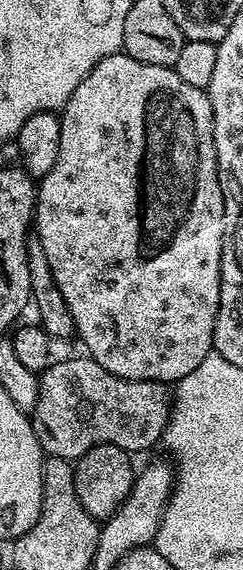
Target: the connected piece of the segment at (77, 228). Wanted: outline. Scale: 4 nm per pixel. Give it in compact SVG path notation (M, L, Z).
M118 52L99 60L95 68L82 80L79 88L67 100L60 111L59 157L51 172L40 179L37 186L35 207L35 236L47 252L47 264L51 264L51 276L71 308L71 318L76 337L85 345L84 353L93 358L107 372L127 380L147 380L176 384L187 372L195 372L199 364L213 350L215 320L219 312L221 291L221 253L225 231L225 201L217 175L217 153L213 139L213 113L208 93L195 84L186 84L171 66L143 64L130 54Z

